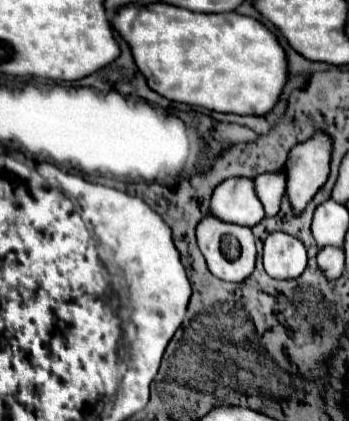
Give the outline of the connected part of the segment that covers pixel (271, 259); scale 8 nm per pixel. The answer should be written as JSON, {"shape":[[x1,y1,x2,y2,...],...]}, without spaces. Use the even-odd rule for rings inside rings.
{"shape":[[270,233,262,257,266,273,274,279,296,279,306,269,306,249,288,233]]}

